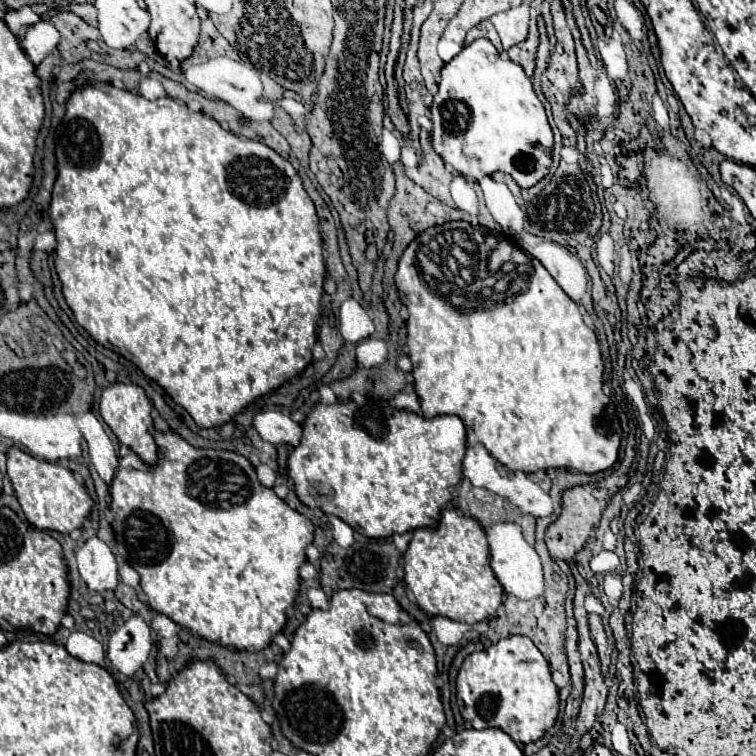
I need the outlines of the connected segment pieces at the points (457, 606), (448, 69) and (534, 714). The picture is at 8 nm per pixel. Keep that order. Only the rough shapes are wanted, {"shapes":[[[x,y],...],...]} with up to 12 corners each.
{"shapes":[[[443,509],[413,531],[405,583],[429,615],[475,625],[503,587],[485,531]],[[489,39],[441,69],[433,147],[459,175],[547,175],[553,131]],[[529,637],[465,657],[457,705],[473,729],[541,739],[559,689]]]}

